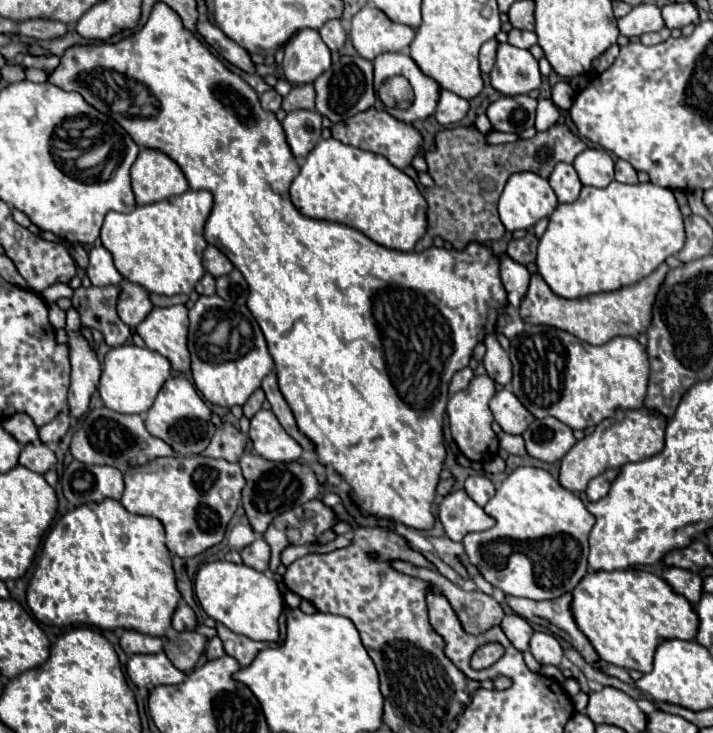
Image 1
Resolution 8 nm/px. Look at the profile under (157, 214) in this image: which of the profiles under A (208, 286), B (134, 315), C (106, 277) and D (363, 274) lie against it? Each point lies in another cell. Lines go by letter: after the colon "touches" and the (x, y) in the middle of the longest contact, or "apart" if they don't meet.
A: touches (198, 280)
B: touches (136, 283)
C: touches (112, 258)
D: touches (210, 210)

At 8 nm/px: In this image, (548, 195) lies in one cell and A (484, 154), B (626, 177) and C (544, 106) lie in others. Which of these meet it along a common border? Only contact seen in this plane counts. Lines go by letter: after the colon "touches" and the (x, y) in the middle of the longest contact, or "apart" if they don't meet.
A: touches (503, 189)
B: apart
C: apart

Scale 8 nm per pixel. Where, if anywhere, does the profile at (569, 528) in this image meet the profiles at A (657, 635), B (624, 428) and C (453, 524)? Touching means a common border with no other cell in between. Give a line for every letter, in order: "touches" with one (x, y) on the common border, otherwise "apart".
A: touches (580, 581)
B: touches (566, 489)
C: touches (483, 529)

